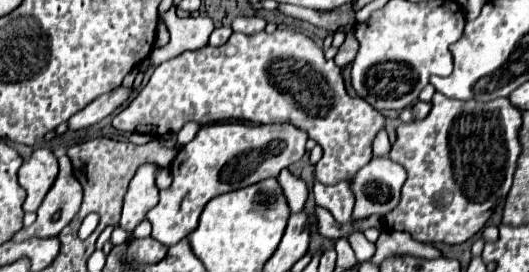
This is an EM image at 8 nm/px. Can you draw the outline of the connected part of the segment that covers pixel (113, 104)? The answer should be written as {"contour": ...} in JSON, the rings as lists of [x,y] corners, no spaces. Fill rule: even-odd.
{"contour":[[[119,85],[117,89],[113,89],[113,93],[97,97],[97,101],[91,101],[85,109],[81,109],[69,119],[69,129],[83,129],[101,121],[103,117],[111,115],[129,97],[129,93],[131,93],[131,87]]]}

